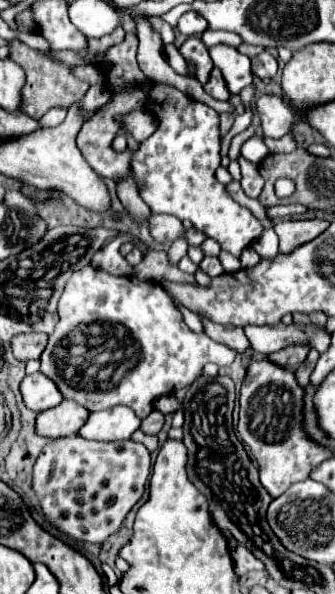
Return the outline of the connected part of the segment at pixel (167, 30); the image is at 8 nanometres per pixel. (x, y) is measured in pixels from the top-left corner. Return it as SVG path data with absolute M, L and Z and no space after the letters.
M154 16L152 22L154 22L154 28L158 28L164 44L174 44L174 28L172 28L170 24L166 24L166 22L164 22L162 18L158 18L158 16Z

